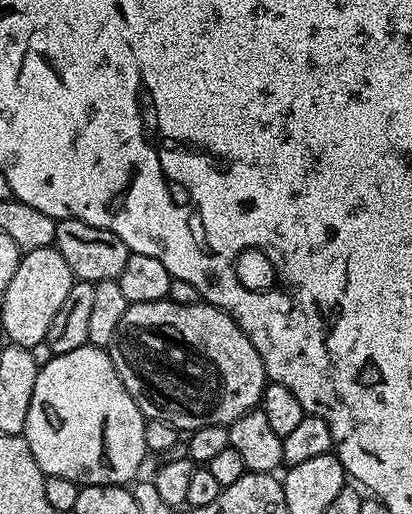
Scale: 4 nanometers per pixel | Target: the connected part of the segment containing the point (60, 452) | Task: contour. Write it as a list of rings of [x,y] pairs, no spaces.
[[[89,344],[82,348],[74,348],[74,352],[54,354],[50,364],[37,369],[36,379],[34,380],[34,396],[30,396],[30,412],[26,412],[26,424],[24,425],[22,437],[28,442],[30,452],[34,452],[34,460],[38,460],[38,468],[42,468],[45,476],[62,476],[62,480],[75,482],[79,487],[128,486],[137,477],[135,474],[139,472],[140,465],[144,462],[144,457],[149,453],[146,448],[145,421],[145,416],[138,408],[138,404],[134,404],[134,396],[130,396],[130,392],[126,392],[126,384],[122,384],[122,380],[110,360],[107,349]]]

